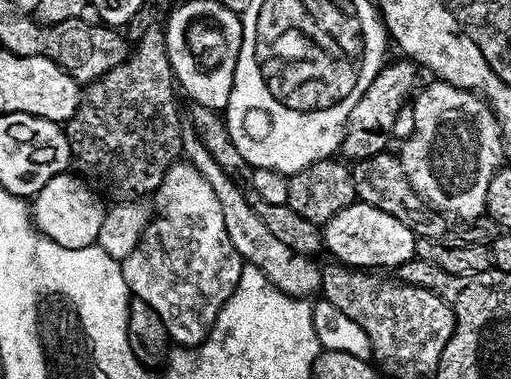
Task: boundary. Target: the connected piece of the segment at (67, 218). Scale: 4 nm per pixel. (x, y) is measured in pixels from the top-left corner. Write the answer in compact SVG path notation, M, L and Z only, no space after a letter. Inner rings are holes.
M72 172L52 177L32 200L33 225L36 229L48 239L71 250L95 243L105 212L106 204L101 195Z

